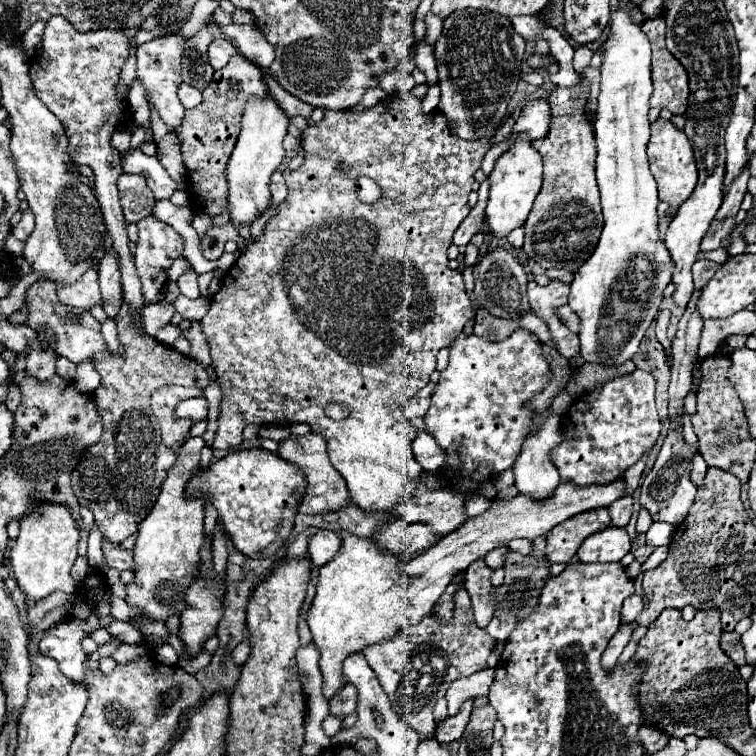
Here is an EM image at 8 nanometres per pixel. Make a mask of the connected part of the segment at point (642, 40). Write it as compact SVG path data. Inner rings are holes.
M617 8L611 14L611 30L607 40L601 44L603 62L601 62L601 94L599 106L595 112L595 138L597 138L597 182L601 190L601 206L605 226L599 238L599 244L593 256L575 272L569 292L569 306L581 318L581 356L585 362L597 362L605 366L623 364L629 360L651 322L659 314L663 302L663 290L673 276L673 258L665 248L665 242L659 240L659 216L657 216L657 184L649 170L645 146L649 142L649 98L653 92L651 82L651 44L647 34L641 30L641 24L633 20L631 10ZM619 302L637 302L641 308L641 318L615 318L619 314Z

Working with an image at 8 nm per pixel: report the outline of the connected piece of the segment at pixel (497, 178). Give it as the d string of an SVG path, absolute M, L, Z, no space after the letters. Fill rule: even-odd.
M527 138L517 140L515 146L497 160L497 164L489 176L491 190L489 190L489 202L485 208L487 230L493 238L505 238L511 230L525 224L525 220L533 208L533 200L537 198L537 194L541 190L541 180L543 180L541 156L537 156L537 152L531 146L531 140L527 140Z

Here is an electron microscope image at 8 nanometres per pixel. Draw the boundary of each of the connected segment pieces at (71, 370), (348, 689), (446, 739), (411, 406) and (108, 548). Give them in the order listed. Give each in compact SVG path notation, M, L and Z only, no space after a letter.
M59 358L59 360L57 360L57 374L63 376L63 378L67 378L69 381L74 379L76 368L77 366L73 364L73 362L69 362L69 360L65 360L65 358Z
M345 684L341 692L329 700L333 716L349 716L357 708L357 688L353 684Z
M473 698L465 700L461 710L457 712L457 716L453 718L445 718L439 726L437 726L437 732L435 732L435 738L441 742L441 744L449 744L449 742L455 742L463 736L463 730L469 722L469 716L471 716L471 708L473 708Z
M429 384L421 392L417 392L417 396L413 396L413 400L409 400L409 404L405 408L405 416L411 420L413 426L417 426L417 430L425 428L425 412L427 412L427 404L431 400L433 386L435 384Z
M107 538L103 540L103 556L105 556L105 564L109 568L115 568L119 572L123 570L135 570L135 562L133 562L133 550L123 550L119 544L109 542Z

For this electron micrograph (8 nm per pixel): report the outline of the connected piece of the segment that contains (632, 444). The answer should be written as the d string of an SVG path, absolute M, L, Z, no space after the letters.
M643 370L609 380L601 388L575 398L563 414L561 424L561 440L549 454L549 460L559 470L561 482L571 482L581 488L609 484L647 454L659 438L661 422L655 408L655 380Z

